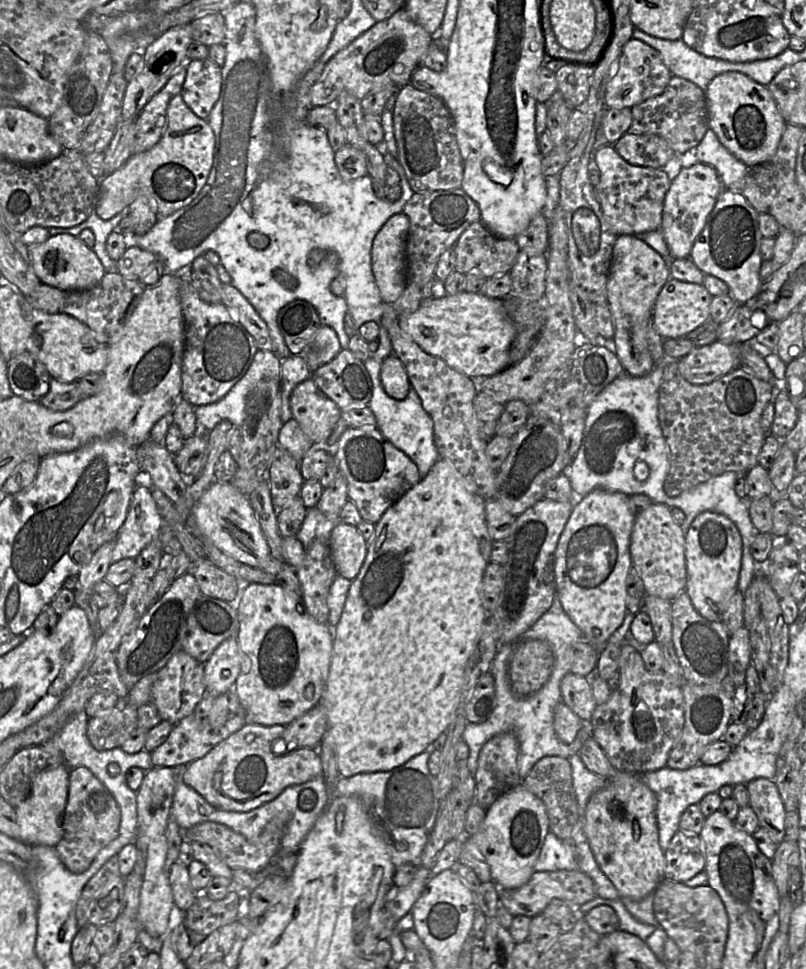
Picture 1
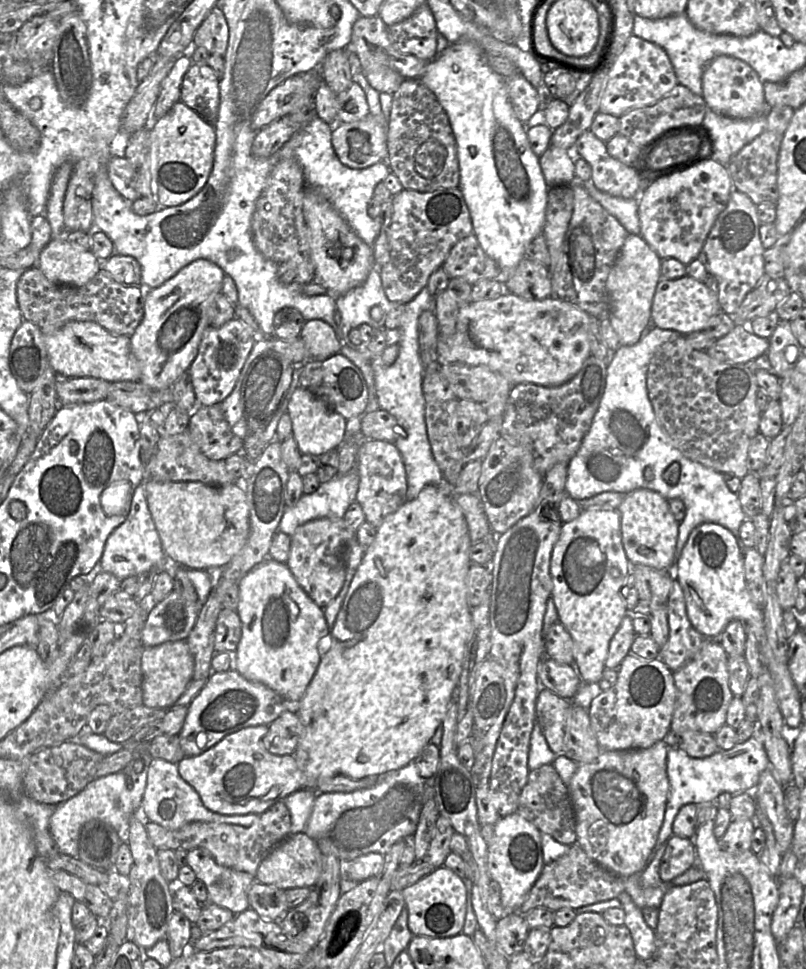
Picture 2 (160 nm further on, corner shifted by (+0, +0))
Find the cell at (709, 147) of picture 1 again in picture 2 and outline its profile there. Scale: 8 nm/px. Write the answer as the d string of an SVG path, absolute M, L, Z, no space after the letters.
M707 108L702 126L712 144L710 158L727 166L736 153L764 131L766 124L766 115L751 119L734 119Z

